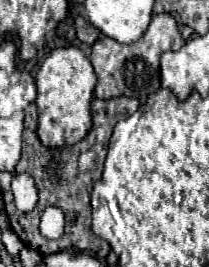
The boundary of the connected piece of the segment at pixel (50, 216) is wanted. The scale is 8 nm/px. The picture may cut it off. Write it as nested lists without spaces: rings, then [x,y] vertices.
[[[47,206],[41,214],[41,224],[39,224],[41,234],[49,240],[59,240],[63,236],[63,226],[65,226],[65,216],[61,208]]]

